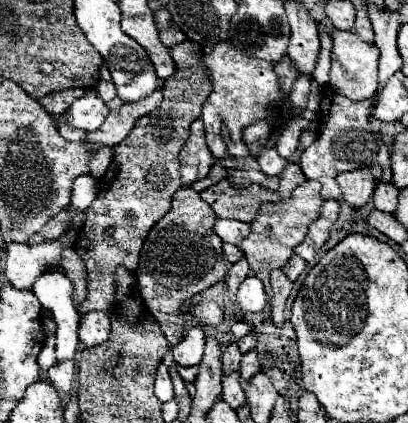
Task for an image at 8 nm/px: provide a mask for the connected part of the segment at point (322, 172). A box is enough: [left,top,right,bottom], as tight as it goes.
[301,89,389,201]

